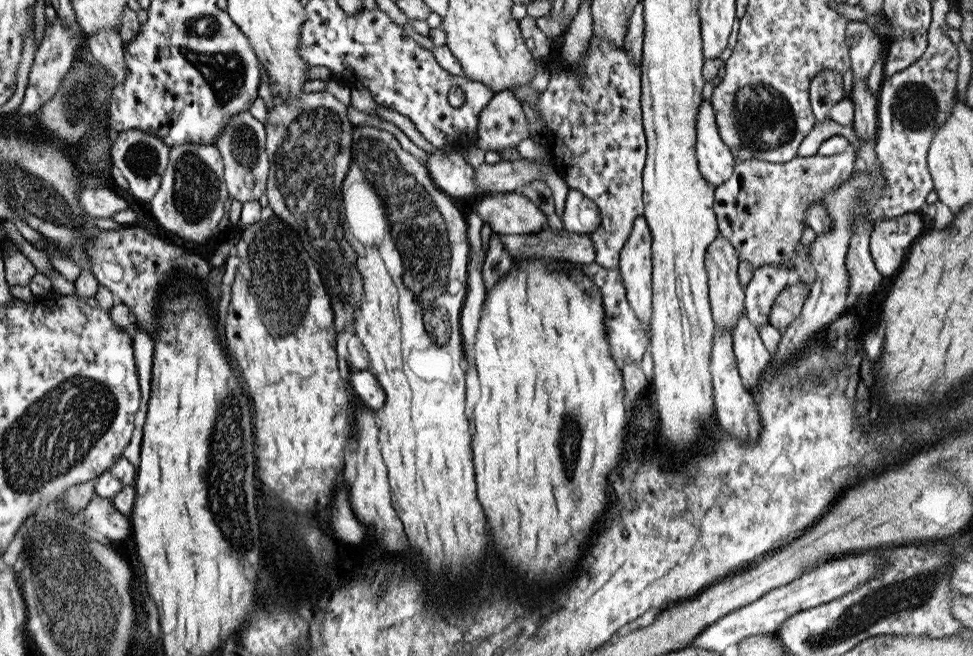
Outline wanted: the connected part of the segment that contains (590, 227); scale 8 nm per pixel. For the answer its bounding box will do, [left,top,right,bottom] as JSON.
[561,189,601,234]

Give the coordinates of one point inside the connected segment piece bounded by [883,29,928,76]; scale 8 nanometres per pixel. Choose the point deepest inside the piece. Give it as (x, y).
(901, 54)

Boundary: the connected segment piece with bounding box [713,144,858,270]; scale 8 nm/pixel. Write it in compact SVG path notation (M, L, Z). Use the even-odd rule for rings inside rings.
M848 146L840 154L794 157L789 162L772 163L750 159L735 166L732 176L715 188L713 211L719 234L737 250L740 262L747 260L753 270L768 264L793 267L796 246L807 226L807 208L843 185L853 174L858 149Z

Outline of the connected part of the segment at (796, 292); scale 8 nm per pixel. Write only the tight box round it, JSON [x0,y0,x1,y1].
[769,281,810,331]

